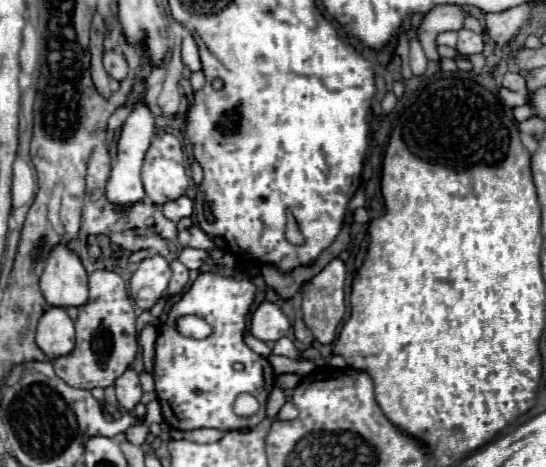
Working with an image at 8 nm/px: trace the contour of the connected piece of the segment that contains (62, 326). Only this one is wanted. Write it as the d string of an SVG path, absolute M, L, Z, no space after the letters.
M50 306L42 314L38 322L36 344L50 358L58 358L74 350L74 322L64 308Z

